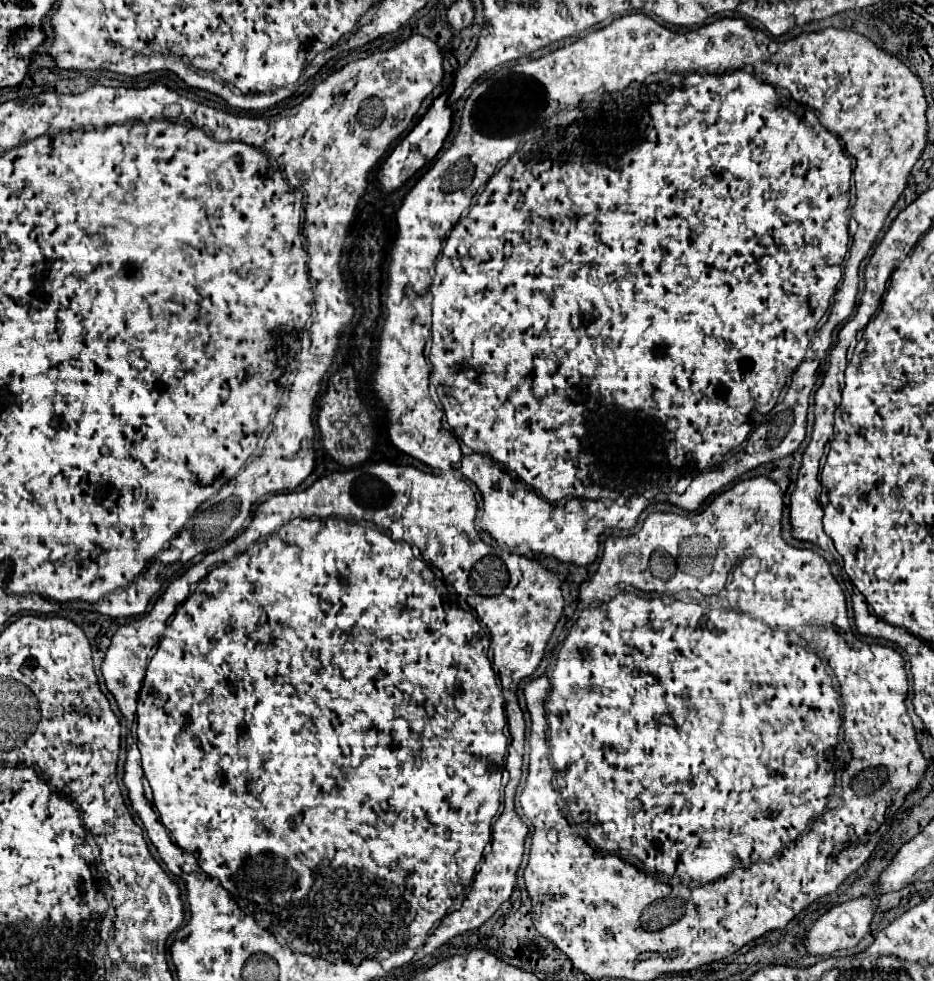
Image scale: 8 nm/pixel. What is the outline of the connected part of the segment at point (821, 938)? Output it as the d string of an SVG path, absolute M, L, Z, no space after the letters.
M863 895L859 899L847 901L843 905L833 907L831 911L827 911L809 931L807 931L807 953L815 953L815 955L829 955L833 951L841 951L841 949L851 949L855 947L867 933L873 915L879 909L879 897L877 899L869 899L869 895Z

